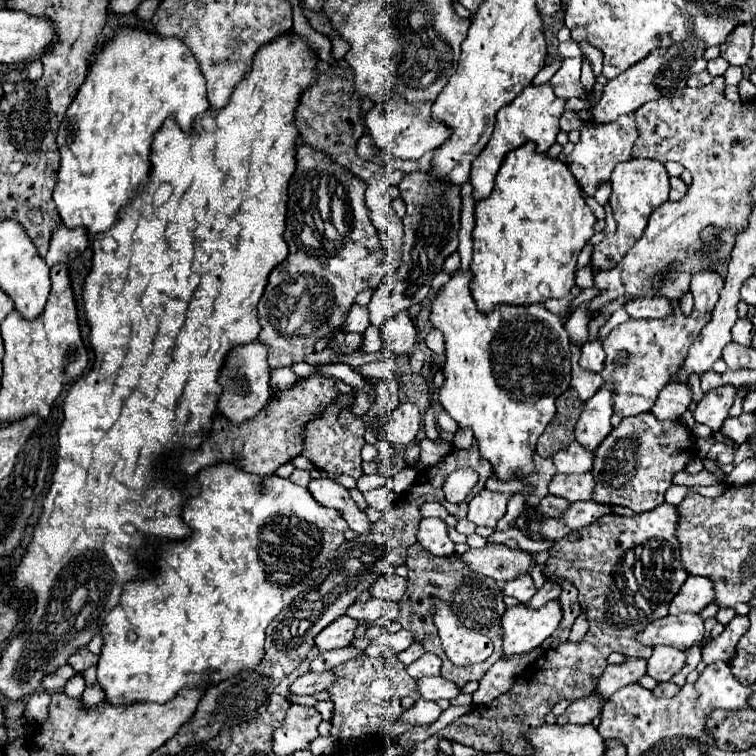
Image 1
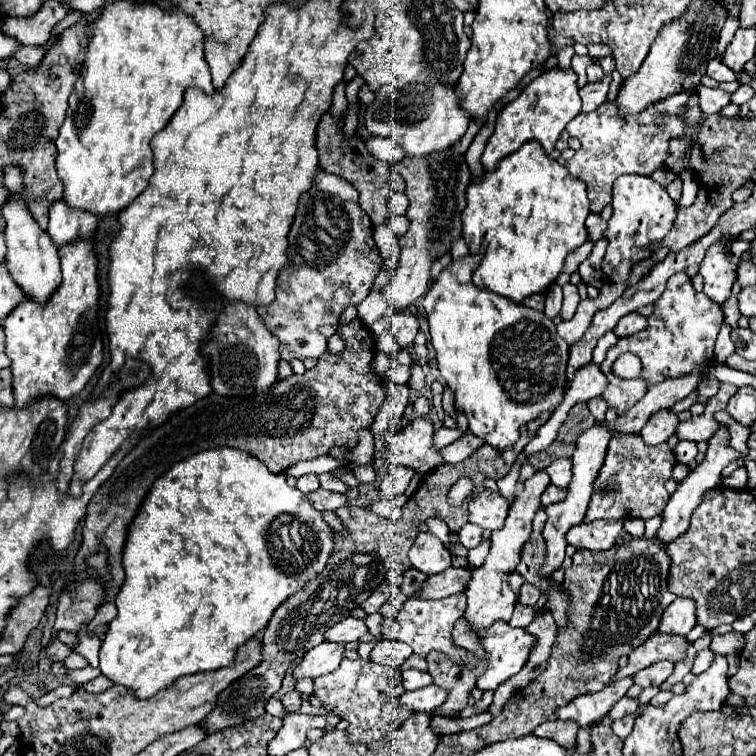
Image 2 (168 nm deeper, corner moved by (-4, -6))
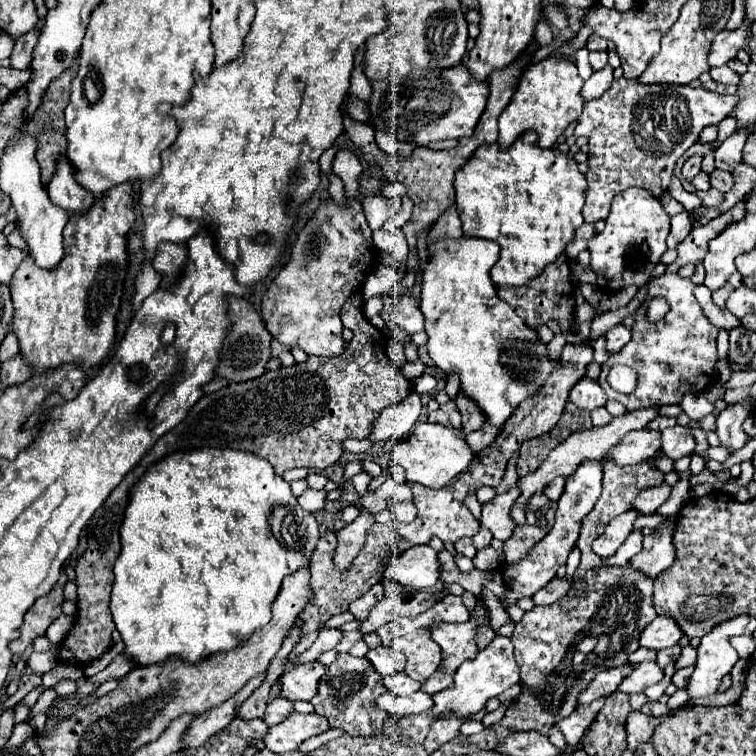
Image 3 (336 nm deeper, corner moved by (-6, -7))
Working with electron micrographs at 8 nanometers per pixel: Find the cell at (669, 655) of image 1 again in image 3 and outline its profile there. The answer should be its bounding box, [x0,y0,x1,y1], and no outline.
[619,661,665,695]

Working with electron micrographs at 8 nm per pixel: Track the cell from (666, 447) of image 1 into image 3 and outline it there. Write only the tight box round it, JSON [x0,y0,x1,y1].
[573,453,665,587]

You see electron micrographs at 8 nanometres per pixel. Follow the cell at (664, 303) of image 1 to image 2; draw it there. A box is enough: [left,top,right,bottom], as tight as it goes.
[615,312,647,338]

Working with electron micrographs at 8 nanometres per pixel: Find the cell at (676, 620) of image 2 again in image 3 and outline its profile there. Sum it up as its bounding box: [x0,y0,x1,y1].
[641,615,685,651]

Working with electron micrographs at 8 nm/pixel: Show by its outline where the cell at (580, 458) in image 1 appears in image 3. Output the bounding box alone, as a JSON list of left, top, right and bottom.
[543,477,565,501]

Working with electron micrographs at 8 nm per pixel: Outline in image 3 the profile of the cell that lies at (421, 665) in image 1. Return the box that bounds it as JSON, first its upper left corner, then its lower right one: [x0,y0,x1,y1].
[385,671,421,695]

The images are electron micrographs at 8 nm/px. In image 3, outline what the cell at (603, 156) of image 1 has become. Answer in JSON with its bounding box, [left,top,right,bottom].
[575,79,737,223]

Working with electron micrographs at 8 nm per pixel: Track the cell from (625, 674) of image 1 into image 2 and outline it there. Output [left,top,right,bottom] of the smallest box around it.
[557,678,633,728]

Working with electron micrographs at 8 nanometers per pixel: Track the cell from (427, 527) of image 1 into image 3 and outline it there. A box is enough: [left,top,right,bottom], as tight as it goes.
[385,545,441,589]

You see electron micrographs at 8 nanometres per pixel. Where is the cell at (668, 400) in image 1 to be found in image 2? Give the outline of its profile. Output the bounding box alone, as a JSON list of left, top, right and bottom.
[639,410,679,446]

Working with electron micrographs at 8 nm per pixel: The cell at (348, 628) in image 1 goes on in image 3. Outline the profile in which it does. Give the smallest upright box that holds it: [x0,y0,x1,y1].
[281,661,327,701]

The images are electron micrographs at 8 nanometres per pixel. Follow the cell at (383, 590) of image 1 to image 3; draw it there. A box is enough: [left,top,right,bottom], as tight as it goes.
[349,583,385,621]

